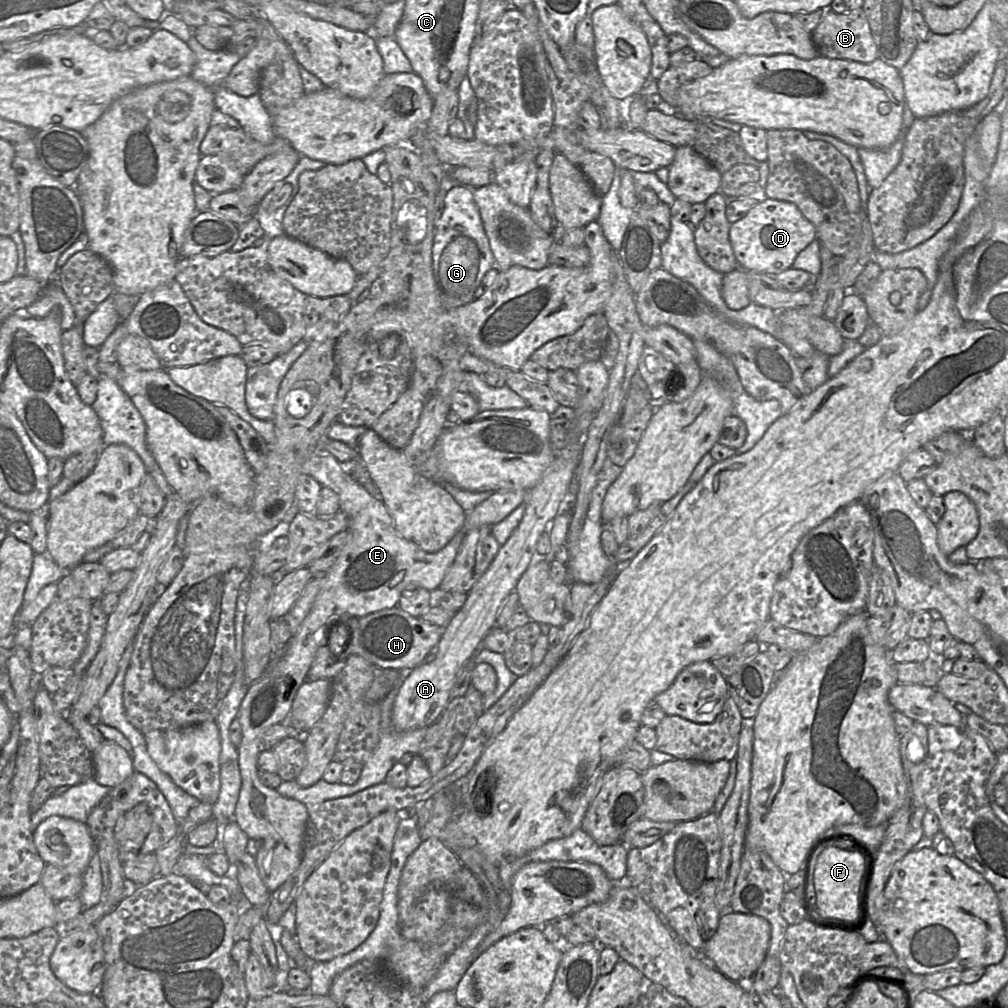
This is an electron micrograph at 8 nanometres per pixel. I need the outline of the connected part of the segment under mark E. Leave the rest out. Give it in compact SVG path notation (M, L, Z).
M316 450L316 454L303 464L301 473L312 476L337 494L340 510L348 517L348 535L339 557L322 576L322 586L298 631L271 659L263 674L247 687L236 717L242 734L237 747L241 788L233 821L249 839L261 842L254 858L260 877L270 892L279 888L300 865L308 811L301 802L284 797L261 782L257 761L259 754L264 751L262 736L269 727L288 721L297 690L307 680L315 653L322 644L327 621L337 621L340 618L338 615L360 618L379 610L398 607L402 592L410 585L435 591L454 562L466 533L483 525L498 523L524 503L527 496L527 491L521 489L493 493L467 512L462 529L445 547L436 552L427 552L397 532L383 501L371 495L326 450Z

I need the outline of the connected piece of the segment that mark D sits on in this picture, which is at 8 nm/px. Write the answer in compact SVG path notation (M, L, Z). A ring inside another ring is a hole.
M765 195L729 229L729 240L738 266L767 276L775 276L790 269L797 255L815 239L813 224L795 204L769 199Z

